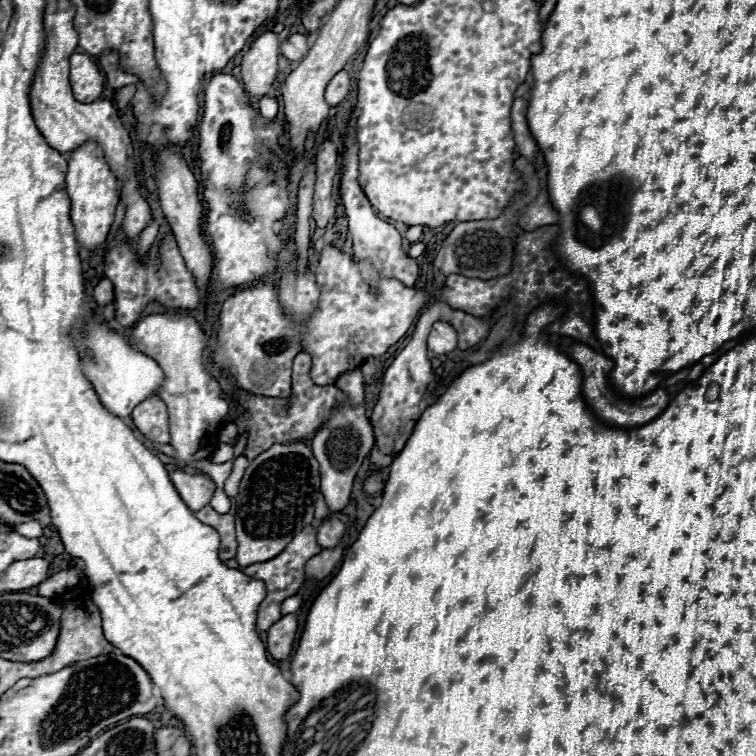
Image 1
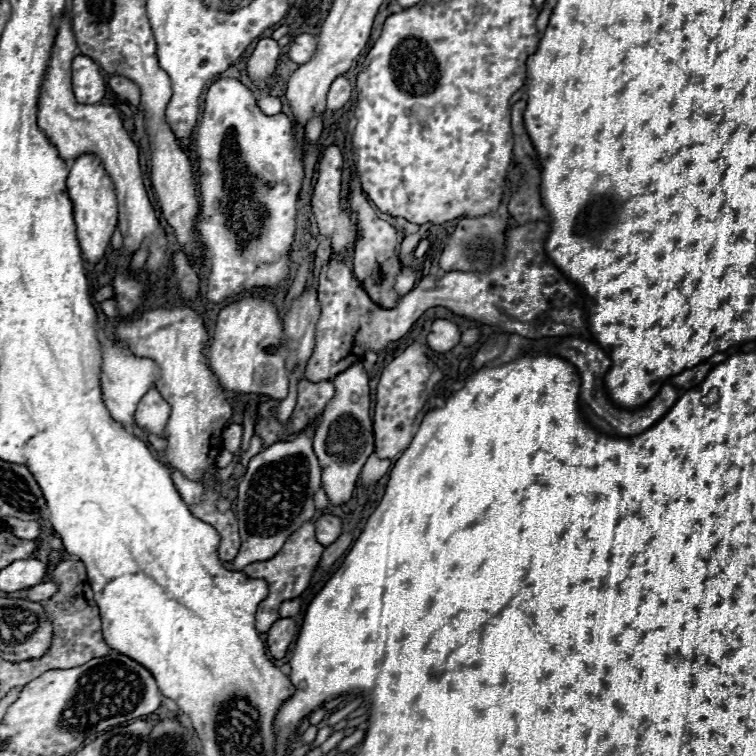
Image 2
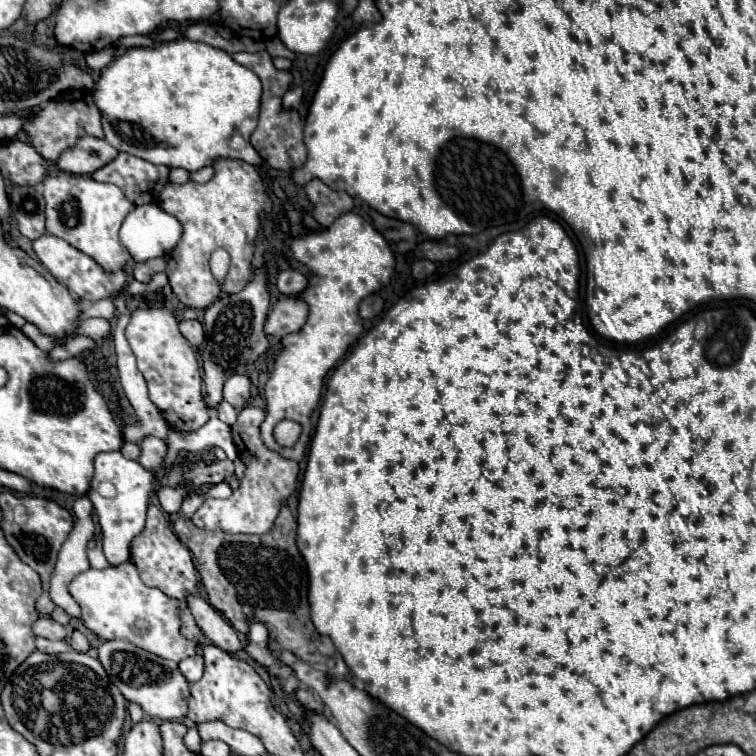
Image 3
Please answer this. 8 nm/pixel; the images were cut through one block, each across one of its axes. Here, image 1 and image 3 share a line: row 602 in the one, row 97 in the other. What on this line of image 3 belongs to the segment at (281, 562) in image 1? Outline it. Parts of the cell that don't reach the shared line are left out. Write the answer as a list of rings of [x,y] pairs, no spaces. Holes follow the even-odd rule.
[[[236,52],[232,54],[232,58],[246,66],[248,70],[252,70],[260,82],[262,82],[262,100],[260,100],[260,120],[258,120],[258,128],[254,130],[254,134],[250,136],[250,144],[258,150],[258,154],[272,166],[276,168],[276,164],[304,164],[306,162],[306,150],[304,150],[304,142],[302,142],[302,120],[298,112],[286,112],[282,110],[282,94],[290,88],[292,84],[292,74],[286,70],[278,70],[272,64],[272,58],[268,56],[268,52]]]

